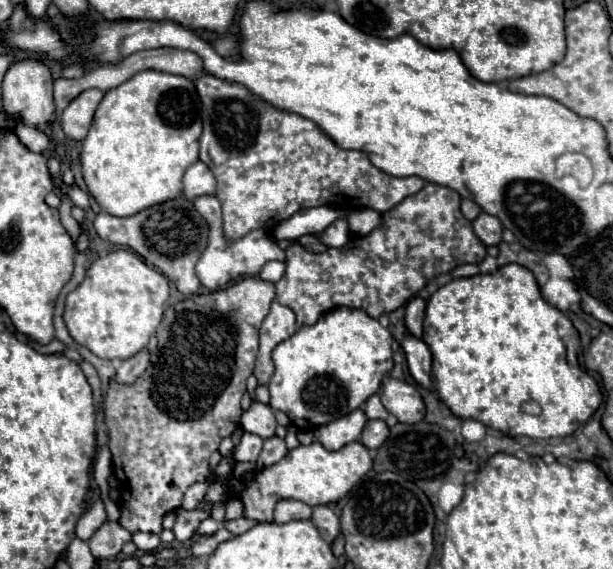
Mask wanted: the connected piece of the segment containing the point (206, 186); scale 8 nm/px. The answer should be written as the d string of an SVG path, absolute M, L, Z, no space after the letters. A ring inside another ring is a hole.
M202 161L188 167L188 171L184 175L184 195L186 195L186 199L192 201L200 195L212 195L214 191L216 191L216 179L214 179L212 171Z

